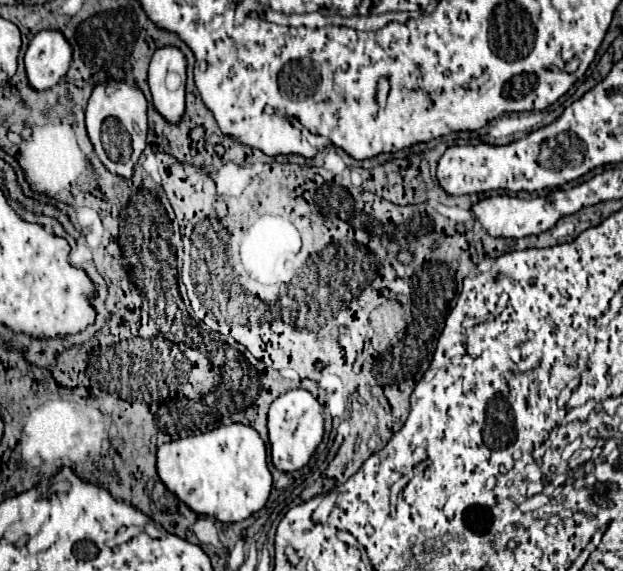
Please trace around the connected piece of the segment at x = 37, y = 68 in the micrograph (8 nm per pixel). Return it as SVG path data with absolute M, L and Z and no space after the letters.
M58 30L38 32L24 54L28 84L34 90L48 90L68 72L72 48Z

